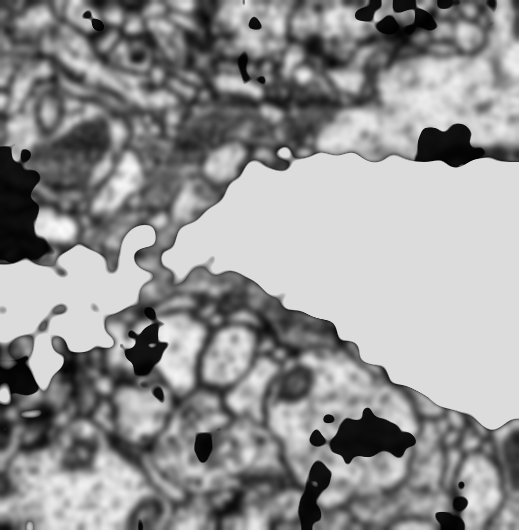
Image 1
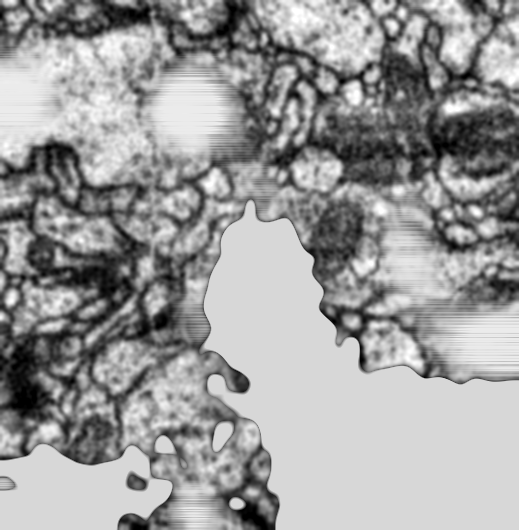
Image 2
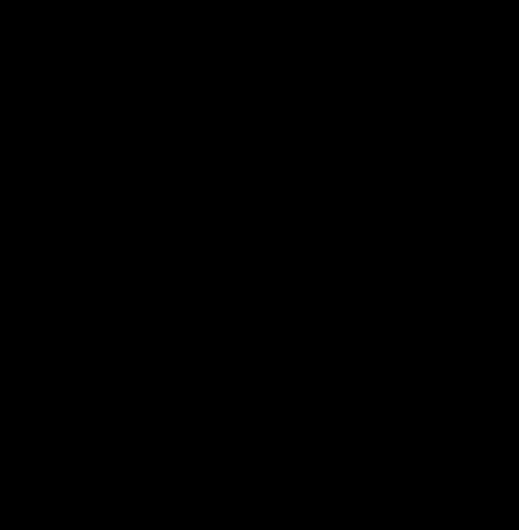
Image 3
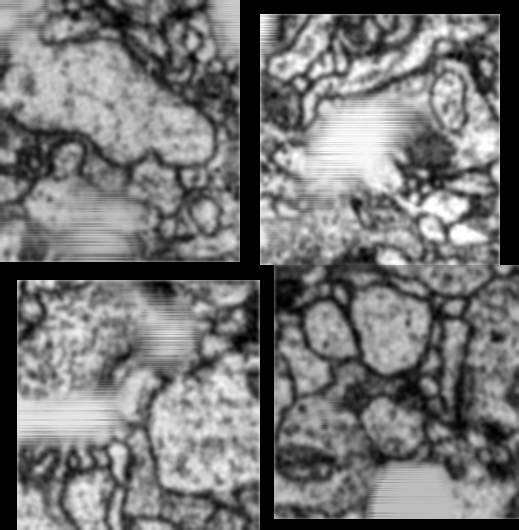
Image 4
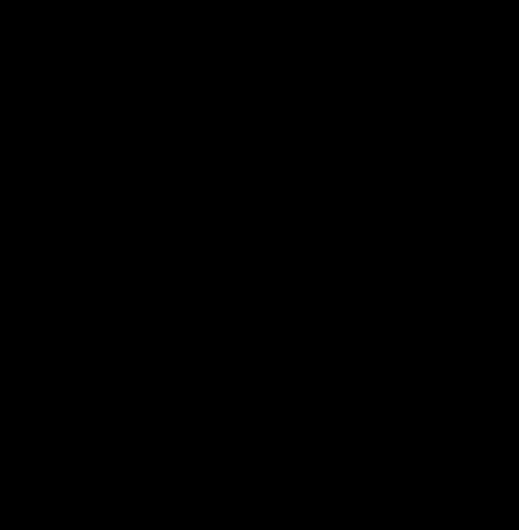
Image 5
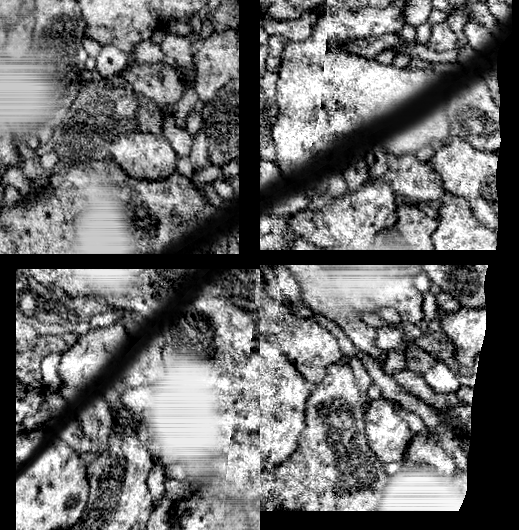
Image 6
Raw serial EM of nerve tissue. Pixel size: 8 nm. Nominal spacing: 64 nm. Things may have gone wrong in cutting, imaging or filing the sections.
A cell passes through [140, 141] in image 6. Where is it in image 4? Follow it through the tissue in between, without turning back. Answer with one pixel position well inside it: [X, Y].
[300, 159]

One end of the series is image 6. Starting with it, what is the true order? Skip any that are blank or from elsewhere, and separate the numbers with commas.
6, 2, 1, 4

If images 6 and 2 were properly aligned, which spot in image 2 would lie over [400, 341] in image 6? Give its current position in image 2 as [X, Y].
[32, 352]

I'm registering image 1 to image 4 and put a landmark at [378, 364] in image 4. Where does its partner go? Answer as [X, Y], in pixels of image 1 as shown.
[185, 385]

